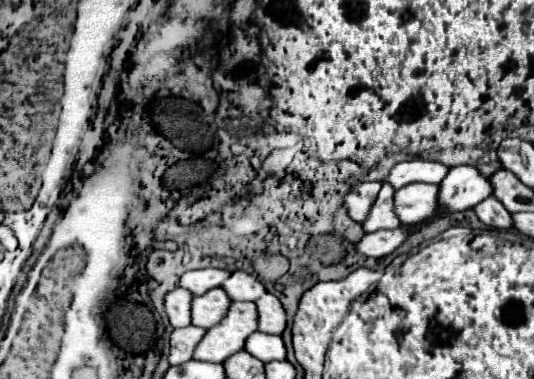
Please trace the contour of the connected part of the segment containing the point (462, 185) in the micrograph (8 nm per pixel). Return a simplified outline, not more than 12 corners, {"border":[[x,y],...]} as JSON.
{"border":[[473,166],[449,168],[439,184],[439,214],[473,208],[491,196],[487,176]]}

